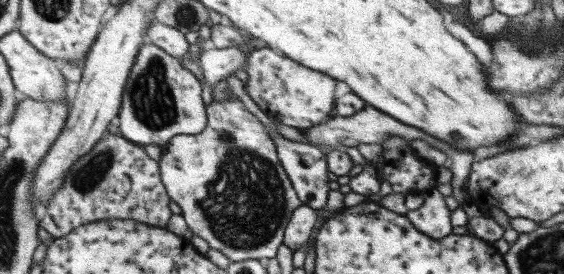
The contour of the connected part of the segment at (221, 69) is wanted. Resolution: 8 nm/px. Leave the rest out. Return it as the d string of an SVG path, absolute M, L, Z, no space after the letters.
M209 46L204 52L198 64L202 68L204 77L203 91L206 105L212 103L212 88L216 83L225 81L226 77L230 77L240 69L246 69L249 56L246 51L239 47L215 48Z

